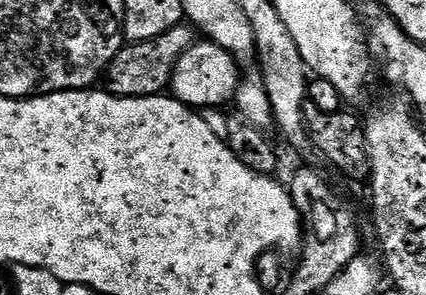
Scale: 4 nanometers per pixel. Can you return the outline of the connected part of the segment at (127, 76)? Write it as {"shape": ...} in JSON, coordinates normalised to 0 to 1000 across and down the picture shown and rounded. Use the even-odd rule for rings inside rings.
{"shape":[[[420,85],[362,136],[298,149],[272,180],[244,254],[246,305],[272,329],[373,325],[401,278],[404,234],[437,169],[458,149],[458,102],[441,85]]]}

